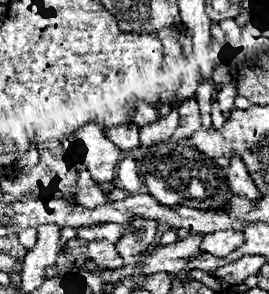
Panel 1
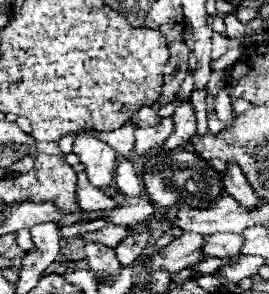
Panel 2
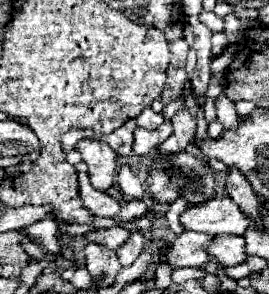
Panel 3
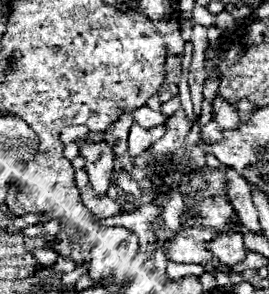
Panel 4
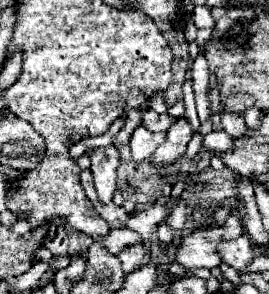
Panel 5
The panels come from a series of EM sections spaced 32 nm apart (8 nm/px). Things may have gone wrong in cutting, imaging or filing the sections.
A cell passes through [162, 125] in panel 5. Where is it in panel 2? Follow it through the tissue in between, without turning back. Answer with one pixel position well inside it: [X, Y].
[148, 118]

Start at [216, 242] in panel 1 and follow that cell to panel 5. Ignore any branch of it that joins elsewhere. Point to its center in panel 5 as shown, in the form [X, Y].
[240, 253]

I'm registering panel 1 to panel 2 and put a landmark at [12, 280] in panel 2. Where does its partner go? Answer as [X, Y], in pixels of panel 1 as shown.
[16, 279]

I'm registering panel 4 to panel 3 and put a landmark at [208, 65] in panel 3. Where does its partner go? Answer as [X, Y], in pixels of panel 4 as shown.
[204, 62]

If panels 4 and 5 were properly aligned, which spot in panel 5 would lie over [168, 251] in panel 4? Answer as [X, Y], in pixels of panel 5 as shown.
[172, 254]

